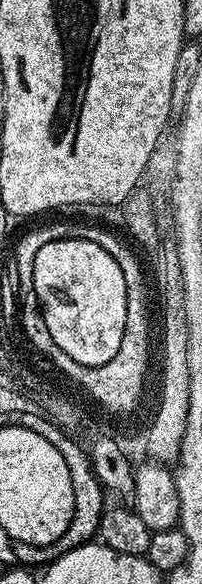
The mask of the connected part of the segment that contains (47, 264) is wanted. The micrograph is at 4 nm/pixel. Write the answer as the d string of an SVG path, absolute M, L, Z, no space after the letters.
M63 237L40 247L33 266L32 293L45 308L56 347L77 365L108 363L120 351L128 315L124 271L116 259L104 247L96 247L94 241Z

